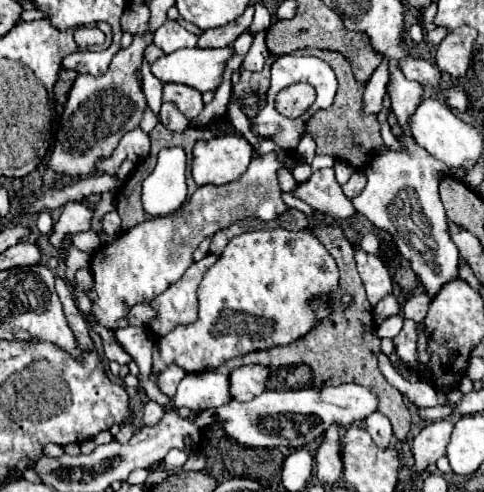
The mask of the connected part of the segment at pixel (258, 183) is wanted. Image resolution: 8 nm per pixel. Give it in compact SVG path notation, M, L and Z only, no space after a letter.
M275 154L256 155L259 156L252 158L248 170L240 180L222 186L200 186L192 194L192 198L174 214L150 218L130 228L128 232L118 236L114 244L102 246L92 256L90 270L98 294L98 302L94 302L92 308L100 326L108 330L116 328L118 320L128 316L134 300L152 300L158 294L166 292L172 282L178 282L186 268L194 262L192 254L206 236L212 236L218 230L228 228L248 216L272 221L287 210L288 206L281 198L282 189L277 172L280 168L291 172L291 166L280 162Z

